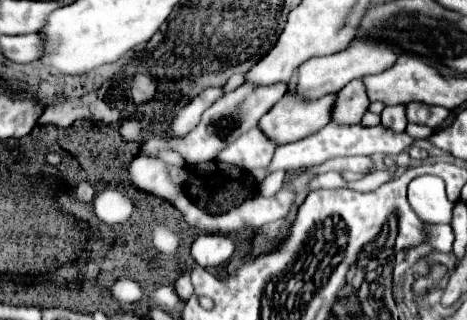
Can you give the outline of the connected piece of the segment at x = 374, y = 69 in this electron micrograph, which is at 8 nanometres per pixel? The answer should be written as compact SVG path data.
M355 39L347 49L339 51L339 53L325 55L325 57L311 57L311 59L307 59L307 63L301 63L297 69L295 95L299 95L299 99L319 99L323 95L337 93L351 79L361 79L365 75L379 73L379 71L391 67L395 63L395 59L397 59L397 51L393 51L393 47L389 47L385 43L377 43L377 41Z

